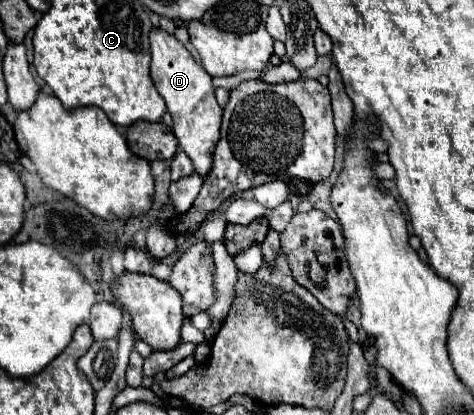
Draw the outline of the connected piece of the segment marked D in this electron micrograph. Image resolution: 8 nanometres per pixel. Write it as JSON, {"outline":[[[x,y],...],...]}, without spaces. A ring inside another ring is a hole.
{"outline":[[[154,29],[150,37],[150,51],[152,51],[152,81],[166,101],[166,107],[174,119],[174,135],[180,143],[180,149],[190,157],[194,163],[194,171],[202,177],[208,175],[212,169],[212,157],[216,143],[220,141],[220,125],[222,125],[222,107],[216,103],[212,77],[206,73],[202,65],[198,65],[186,47],[172,35],[162,29]]]}

